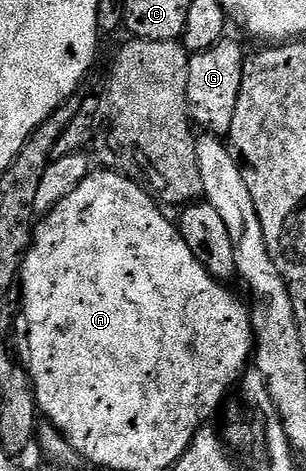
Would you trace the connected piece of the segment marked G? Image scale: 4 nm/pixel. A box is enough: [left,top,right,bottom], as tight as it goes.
[189,41,245,137]

